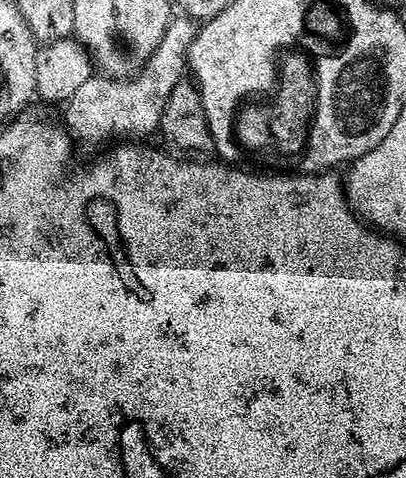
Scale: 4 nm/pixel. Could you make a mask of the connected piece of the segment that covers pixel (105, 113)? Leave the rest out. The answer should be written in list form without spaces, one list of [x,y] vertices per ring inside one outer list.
[[[172,18],[171,24],[165,29],[165,33],[157,45],[157,49],[153,49],[149,61],[139,71],[138,75],[129,79],[109,79],[98,73],[92,74],[89,81],[84,81],[81,86],[73,92],[73,97],[66,99],[65,106],[62,108],[62,110],[64,109],[64,120],[62,119],[62,122],[66,124],[76,136],[79,134],[87,143],[108,142],[107,144],[110,144],[112,141],[135,141],[140,137],[147,137],[143,135],[155,135],[159,130],[162,110],[165,109],[165,103],[169,98],[169,93],[171,93],[173,87],[184,78],[185,72],[188,70],[187,54],[195,40],[196,30],[196,24],[188,18]]]

